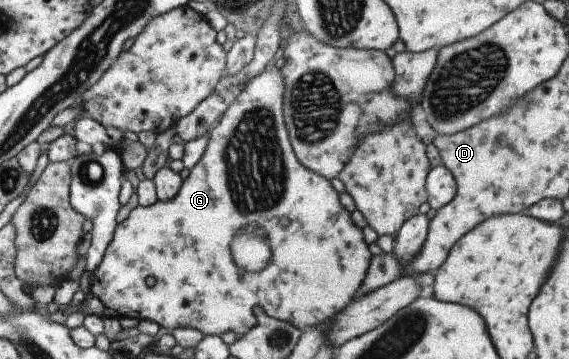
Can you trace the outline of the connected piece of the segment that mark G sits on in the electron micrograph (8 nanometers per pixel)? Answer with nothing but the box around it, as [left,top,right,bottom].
[80,69,371,336]

